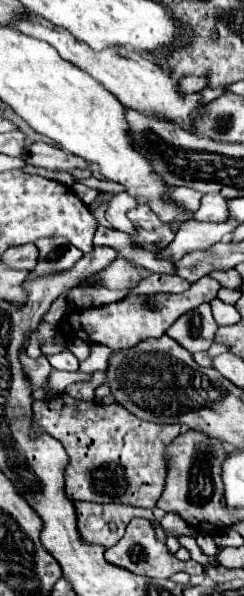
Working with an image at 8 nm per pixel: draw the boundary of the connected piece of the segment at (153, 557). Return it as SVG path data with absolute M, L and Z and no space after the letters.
M133 518L127 526L125 536L107 550L107 558L109 562L115 562L117 566L125 566L127 570L131 570L133 574L141 574L141 576L149 576L149 578L171 578L177 572L187 572L187 574L203 574L203 566L195 560L177 560L177 556L173 552L169 552L167 544L161 542L155 534L155 526L151 520L145 518Z

